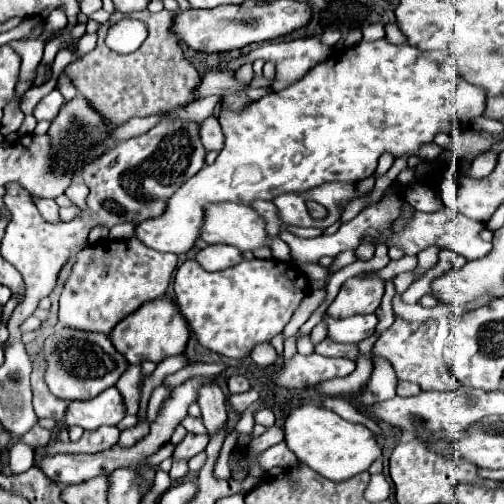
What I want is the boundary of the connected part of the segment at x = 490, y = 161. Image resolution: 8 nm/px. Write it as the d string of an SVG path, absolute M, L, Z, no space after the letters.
M484 152L484 154L478 156L476 160L472 160L472 164L470 164L470 168L468 168L468 176L472 176L472 178L484 178L484 176L488 176L488 174L494 170L496 158L498 158L498 154Z

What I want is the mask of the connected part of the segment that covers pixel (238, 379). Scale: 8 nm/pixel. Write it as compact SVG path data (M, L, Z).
M232 376L232 378L228 380L228 388L230 388L232 394L248 392L248 390L250 390L250 382L248 382L248 378L244 378L244 376Z

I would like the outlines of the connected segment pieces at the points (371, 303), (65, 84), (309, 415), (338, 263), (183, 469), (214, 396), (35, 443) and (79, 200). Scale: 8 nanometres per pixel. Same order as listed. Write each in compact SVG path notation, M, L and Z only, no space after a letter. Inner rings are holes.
M348 278L334 302L328 306L328 316L350 318L356 314L372 314L384 296L384 282L380 278Z
M60 76L60 80L58 80L58 90L60 90L60 94L64 96L64 104L66 102L70 102L78 92L76 92L76 88L64 78L64 76Z
M308 404L292 408L284 424L284 434L288 448L296 454L300 462L308 464L314 472L334 482L346 480L350 476L356 476L358 472L368 470L368 466L382 454L370 428L366 428L364 424L348 422L336 412L326 410L322 406Z
M346 250L346 252L342 252L342 254L338 254L336 258L334 258L334 262L330 264L330 274L334 274L334 272L338 272L340 268L344 268L344 266L348 266L348 264L352 264L356 260L356 256L354 256L354 252L352 250Z
M174 460L172 470L170 470L170 478L172 480L182 480L188 474L188 462L186 460Z
M208 382L200 390L198 406L202 410L202 422L208 436L214 436L226 422L226 398L216 382Z
M38 424L29 430L24 436L22 436L22 440L30 446L30 448L38 448L38 446L46 446L48 442L50 442L50 438L52 438L52 432L50 430L44 430L44 428L40 428Z
M74 182L68 190L66 190L66 196L78 206L78 208L86 208L86 196L88 196L88 188L84 182Z

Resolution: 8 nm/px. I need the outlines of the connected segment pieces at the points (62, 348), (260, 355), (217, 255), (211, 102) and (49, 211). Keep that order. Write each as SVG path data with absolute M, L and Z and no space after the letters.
M58 328L46 340L42 350L48 368L46 368L46 384L50 392L62 400L90 400L114 386L118 378L128 368L126 358L114 348L108 336L92 334L92 332L72 332L68 328Z
M270 342L257 344L249 356L261 367L273 365L278 358L277 352Z
M212 244L206 246L202 250L198 250L198 254L194 256L194 260L206 270L206 272L216 272L234 264L240 264L244 260L252 260L254 254L252 252L242 252L234 246L228 244Z
M214 94L214 96L208 96L208 98L202 98L198 100L196 104L188 106L184 110L184 120L194 120L194 122L204 122L208 116L214 114L214 108L216 104L222 100L222 96Z
M38 198L36 206L38 206L44 220L48 220L48 222L58 222L60 220L58 218L58 204L52 198Z

